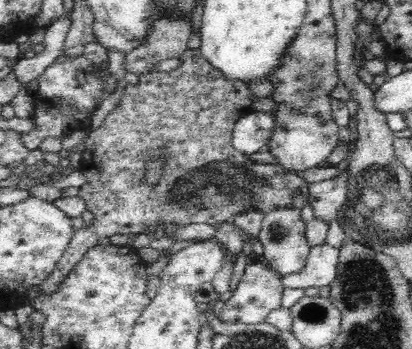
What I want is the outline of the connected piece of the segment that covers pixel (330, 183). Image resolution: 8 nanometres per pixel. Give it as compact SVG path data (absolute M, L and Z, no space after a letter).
M344 170L339 177L309 184L307 204L313 207L315 218L325 220L327 225L336 219L337 211L341 210L349 197L349 179L348 172Z

